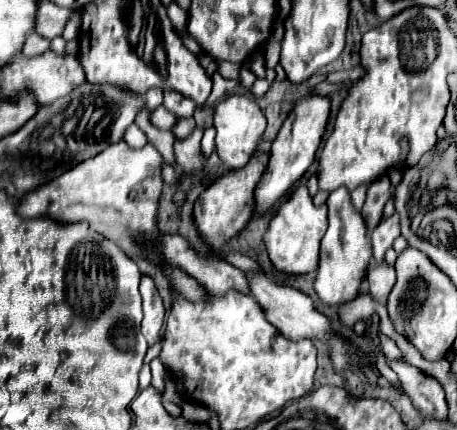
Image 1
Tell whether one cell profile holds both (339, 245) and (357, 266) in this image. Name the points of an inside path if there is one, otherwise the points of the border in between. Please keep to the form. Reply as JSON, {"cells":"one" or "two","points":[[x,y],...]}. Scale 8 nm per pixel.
{"cells":"one","points":[[341,261]]}

